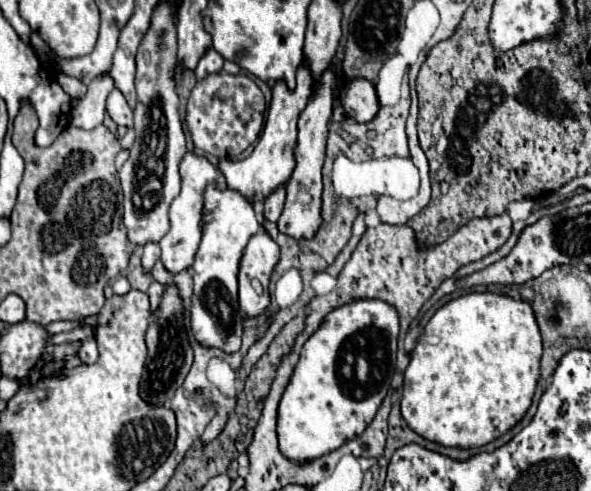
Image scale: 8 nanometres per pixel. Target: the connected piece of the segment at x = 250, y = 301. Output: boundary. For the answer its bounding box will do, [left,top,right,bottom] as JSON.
[238,228,280,316]

